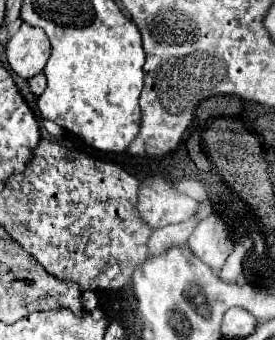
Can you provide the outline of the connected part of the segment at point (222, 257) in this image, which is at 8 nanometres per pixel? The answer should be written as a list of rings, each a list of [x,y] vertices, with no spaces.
[[[211,213],[205,219],[201,219],[193,229],[189,237],[189,247],[197,259],[201,259],[205,265],[213,269],[213,273],[219,273],[229,253],[233,251],[233,241],[223,219]]]

